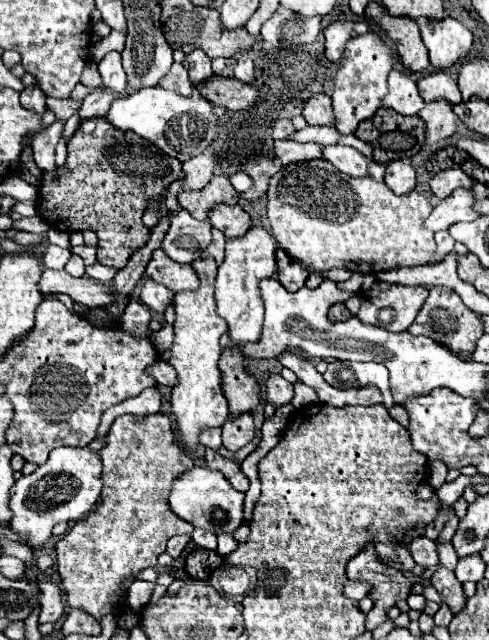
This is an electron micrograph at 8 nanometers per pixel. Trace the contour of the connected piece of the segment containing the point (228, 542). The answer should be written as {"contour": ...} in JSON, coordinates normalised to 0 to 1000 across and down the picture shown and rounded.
{"contour":[[[450,836],[446,839],[446,867],[462,867],[462,864],[470,864],[470,861],[479,861],[487,855],[487,848],[479,845],[479,839],[474,836]]]}

